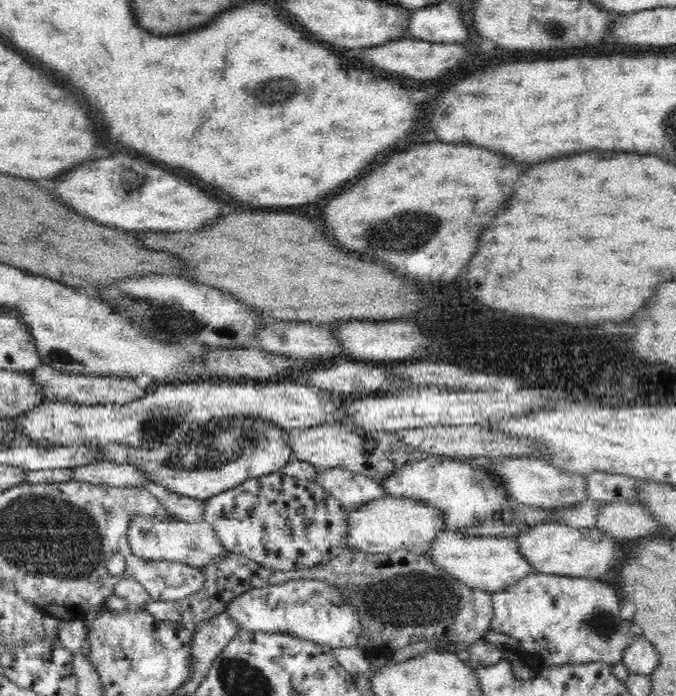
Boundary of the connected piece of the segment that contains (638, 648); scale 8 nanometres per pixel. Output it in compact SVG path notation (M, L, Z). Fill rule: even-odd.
M642 635L633 636L623 651L622 662L630 673L648 675L658 666L658 660L658 652Z

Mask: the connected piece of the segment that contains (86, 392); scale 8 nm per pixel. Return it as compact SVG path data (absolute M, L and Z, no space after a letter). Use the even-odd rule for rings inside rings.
M48 365L32 368L29 372L32 378L42 386L42 395L47 401L78 403L78 404L126 404L148 392L149 387L131 378L115 376L90 376L78 373L67 373L56 370Z

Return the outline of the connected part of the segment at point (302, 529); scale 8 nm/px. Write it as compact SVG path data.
M270 473L266 476L252 477L242 484L204 501L204 521L212 525L218 541L228 551L239 552L266 568L277 571L294 571L306 567L318 567L320 563L330 562L338 554L338 546L346 546L344 532L350 517L342 505L327 490L314 480L291 477L283 473Z

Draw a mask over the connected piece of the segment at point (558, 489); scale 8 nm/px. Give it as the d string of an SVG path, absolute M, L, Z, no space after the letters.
M505 457L504 460L493 458L493 464L488 466L488 471L495 473L504 488L507 489L508 498L520 504L528 506L540 506L541 509L564 508L570 504L576 504L584 500L587 494L587 486L584 486L584 478L581 474L572 474L548 464L542 458L534 457Z

